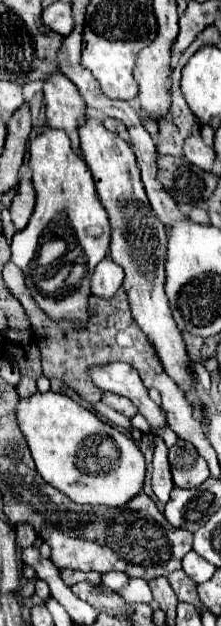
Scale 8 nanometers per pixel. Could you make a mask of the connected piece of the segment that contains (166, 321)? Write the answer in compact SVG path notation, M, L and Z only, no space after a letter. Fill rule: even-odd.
M87 117L87 121L79 129L83 157L93 173L95 187L105 207L111 223L111 259L119 263L125 271L123 289L129 297L133 321L147 335L149 343L155 347L155 353L165 369L165 373L177 383L177 387L185 393L191 407L197 415L203 415L205 401L197 391L197 377L193 373L193 361L187 353L181 331L177 329L169 301L165 295L165 255L167 255L167 229L163 231L161 219L151 209L151 203L145 195L139 167L135 155L119 135L109 133L103 123L95 117Z

